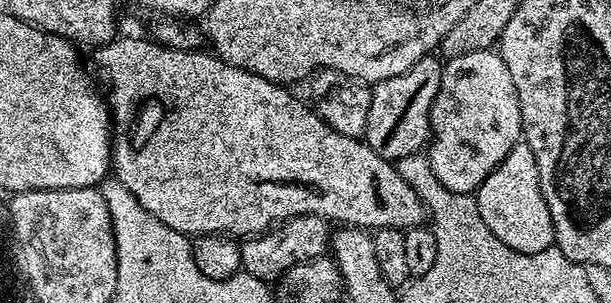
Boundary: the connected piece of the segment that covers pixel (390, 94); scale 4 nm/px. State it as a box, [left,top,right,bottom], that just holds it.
[365,56,443,163]

